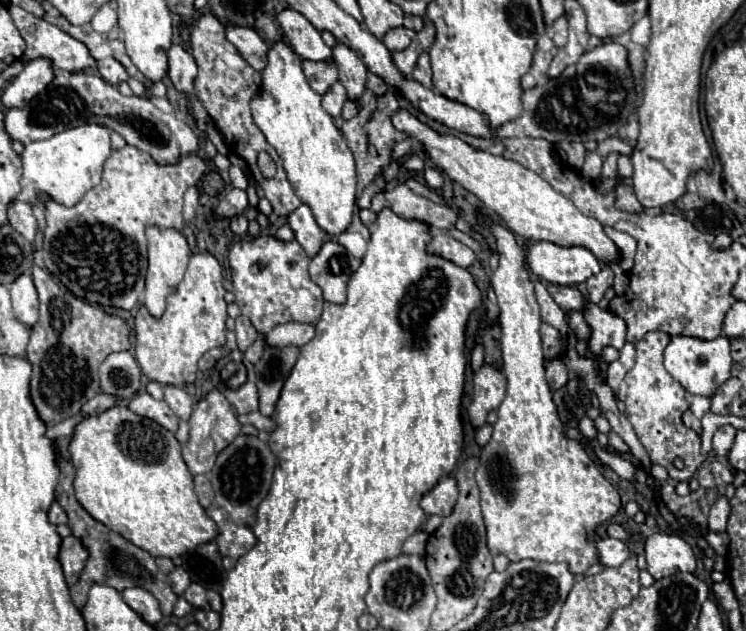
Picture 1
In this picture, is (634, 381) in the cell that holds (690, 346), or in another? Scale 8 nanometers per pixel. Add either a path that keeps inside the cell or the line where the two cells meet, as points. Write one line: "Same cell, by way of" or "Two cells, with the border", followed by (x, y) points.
Two cells, with the border (671, 337), (663, 352), (664, 367), (691, 394)

